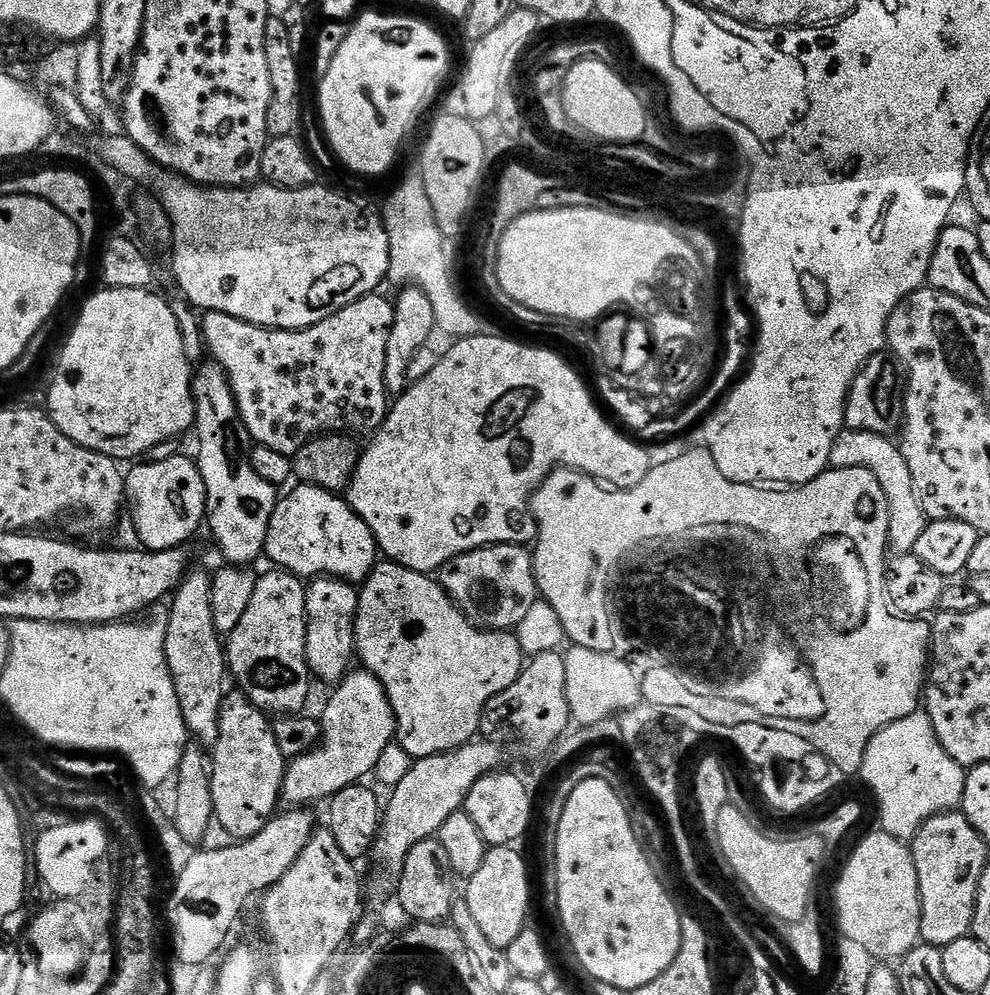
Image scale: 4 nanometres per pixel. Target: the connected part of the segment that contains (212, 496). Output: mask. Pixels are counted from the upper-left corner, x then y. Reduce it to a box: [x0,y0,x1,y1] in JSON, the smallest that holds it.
[192,358,278,566]

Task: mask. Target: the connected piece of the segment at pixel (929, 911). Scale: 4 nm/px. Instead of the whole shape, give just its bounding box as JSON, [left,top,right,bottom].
[910,815,974,950]

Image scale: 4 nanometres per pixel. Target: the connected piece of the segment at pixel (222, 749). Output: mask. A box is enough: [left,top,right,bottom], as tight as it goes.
[210,690,286,842]

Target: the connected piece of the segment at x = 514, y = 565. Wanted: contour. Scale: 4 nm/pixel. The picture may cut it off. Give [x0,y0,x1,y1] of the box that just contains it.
[438,544,538,632]

